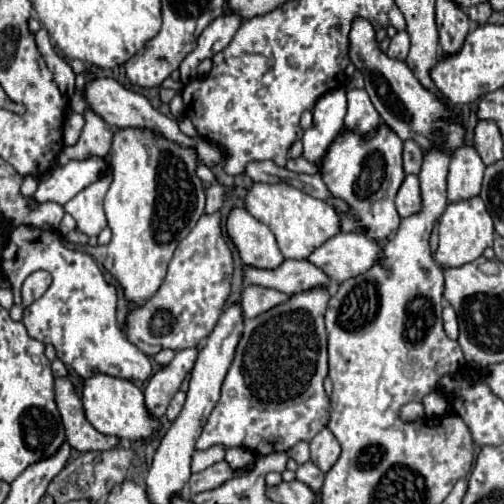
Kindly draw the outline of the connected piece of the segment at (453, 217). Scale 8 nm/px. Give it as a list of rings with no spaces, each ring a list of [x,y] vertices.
[[[479,196],[467,202],[449,204],[439,218],[439,248],[435,252],[435,262],[441,268],[459,268],[469,262],[475,262],[479,256],[483,256],[485,248],[493,246],[493,238],[493,220]]]

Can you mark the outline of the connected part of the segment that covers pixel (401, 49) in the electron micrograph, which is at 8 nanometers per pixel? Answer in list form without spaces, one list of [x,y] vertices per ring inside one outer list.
[[[397,32],[391,38],[387,56],[389,58],[397,58],[397,60],[405,60],[407,54],[409,54],[409,36],[407,36],[407,32]]]

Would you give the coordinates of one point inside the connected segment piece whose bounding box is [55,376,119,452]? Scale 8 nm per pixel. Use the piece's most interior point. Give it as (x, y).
(82, 436)

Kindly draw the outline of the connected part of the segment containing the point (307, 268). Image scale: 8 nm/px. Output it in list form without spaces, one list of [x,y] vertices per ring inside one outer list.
[[[285,260],[281,266],[277,266],[273,270],[245,266],[243,284],[245,286],[257,284],[257,286],[273,288],[273,290],[279,290],[279,292],[291,296],[291,294],[305,292],[315,286],[329,286],[329,278],[325,276],[323,270],[315,268],[307,260]]]

